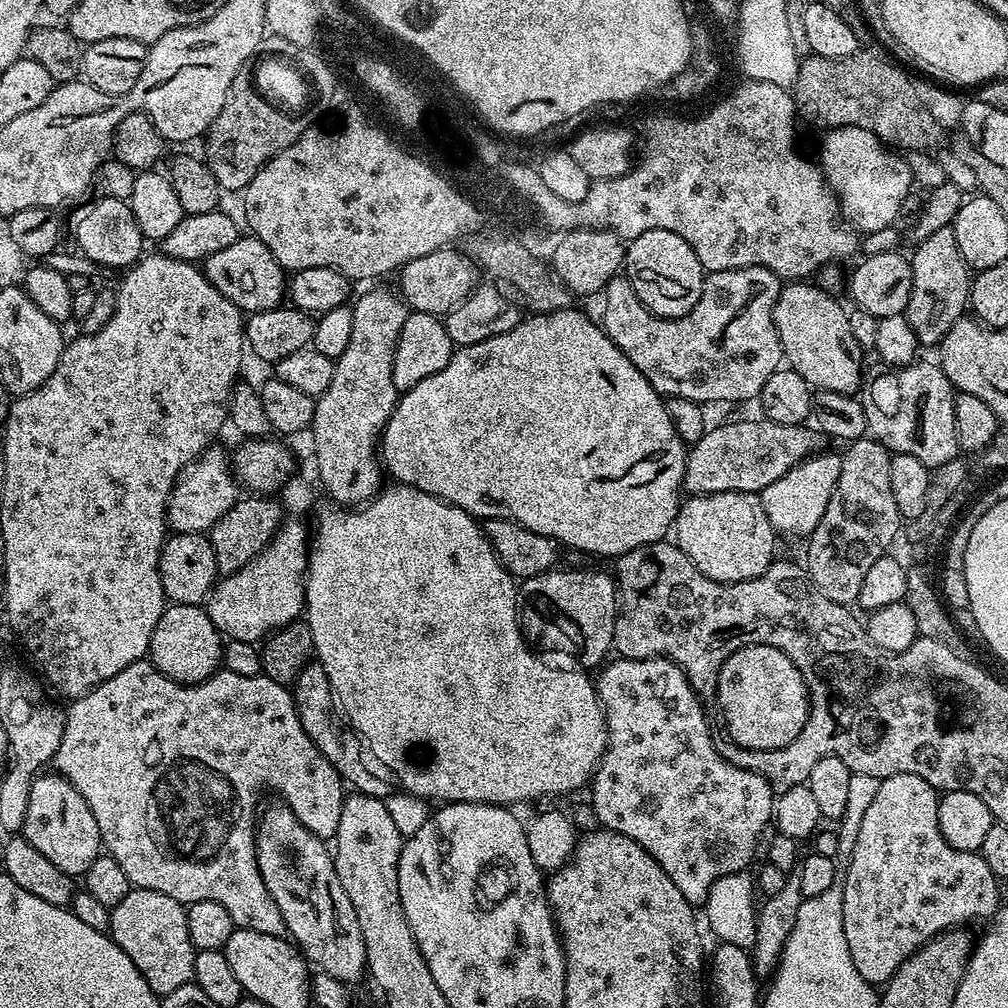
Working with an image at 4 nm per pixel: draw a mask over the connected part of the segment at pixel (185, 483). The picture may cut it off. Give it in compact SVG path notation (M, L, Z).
M216 447L205 448L189 464L182 466L172 487L166 513L168 528L173 533L207 533L220 521L222 514L226 514L226 510L230 510L230 506L234 506L234 502L241 499L242 492L232 471L229 453L227 451L224 453L222 449Z

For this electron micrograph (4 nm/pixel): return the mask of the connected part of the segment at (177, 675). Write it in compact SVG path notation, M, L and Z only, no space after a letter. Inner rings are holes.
M173 604L165 607L150 638L148 656L153 666L166 678L179 684L197 684L213 676L221 667L225 641L207 611L199 604Z

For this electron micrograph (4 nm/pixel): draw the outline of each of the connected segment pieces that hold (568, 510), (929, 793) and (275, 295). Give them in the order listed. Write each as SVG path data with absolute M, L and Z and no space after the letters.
M575 307L558 309L556 312L541 312L539 314L529 315L527 318L521 319L518 326L514 326L506 334L498 334L494 338L486 338L486 342L478 342L477 344L466 344L457 347L453 351L450 362L446 362L446 366L442 366L442 370L438 370L438 374L434 374L430 378L425 378L422 382L418 382L418 386L414 386L410 391L403 393L397 399L396 408L392 412L392 417L388 419L388 425L384 427L384 435L381 439L379 451L382 453L382 464L393 477L393 481L401 484L409 484L411 488L422 490L426 494L436 496L439 500L444 500L448 504L458 506L462 510L466 510L471 516L483 518L484 520L517 520L522 526L526 526L530 530L534 530L543 536L549 536L551 540L556 541L557 545L568 548L577 548L580 552L593 552L596 556L609 556L615 558L624 552L629 552L635 548L641 548L647 544L659 544L665 539L664 536L673 531L676 523L676 510L682 500L682 489L684 486L684 462L686 459L686 445L684 439L676 433L674 422L668 413L668 405L665 397L654 390L654 386L650 386L650 382L638 370L638 366L634 366L634 362L630 362L630 358L626 358L626 354L622 354L622 350L618 350L618 346L614 346L612 339L605 334L603 327L599 323L596 324L584 312L575 312Z
M894 774L890 778L880 781L878 794L874 802L870 802L870 807L866 809L865 816L862 817L862 826L858 826L858 842L854 842L854 854L850 858L847 868L842 872L842 930L846 930L846 946L850 946L850 958L854 962L854 970L862 974L862 978L873 986L884 986L895 974L900 966L910 958L919 948L922 948L928 940L948 929L959 929L961 926L968 926L971 920L991 921L996 915L997 909L1001 907L1000 898L1001 881L996 878L986 864L979 852L967 852L966 850L954 850L946 842L946 838L940 829L938 822L938 806L940 796L937 789L932 788L922 778L914 774Z
M251 234L241 235L226 250L218 250L218 254L206 257L202 261L204 277L208 279L223 296L230 298L234 306L245 314L279 308L286 300L286 272L266 250L261 240Z

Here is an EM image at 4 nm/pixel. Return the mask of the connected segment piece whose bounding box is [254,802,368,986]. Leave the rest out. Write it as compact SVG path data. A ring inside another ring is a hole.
M275 803L259 813L254 828L256 861L262 882L282 914L285 933L309 965L343 984L355 985L355 980L365 975L368 966L366 946L362 942L362 930L358 930L358 918L354 918L354 906L350 906L350 898L346 898L346 890L342 890L342 882L338 882L333 853L325 841L298 822L287 804Z

